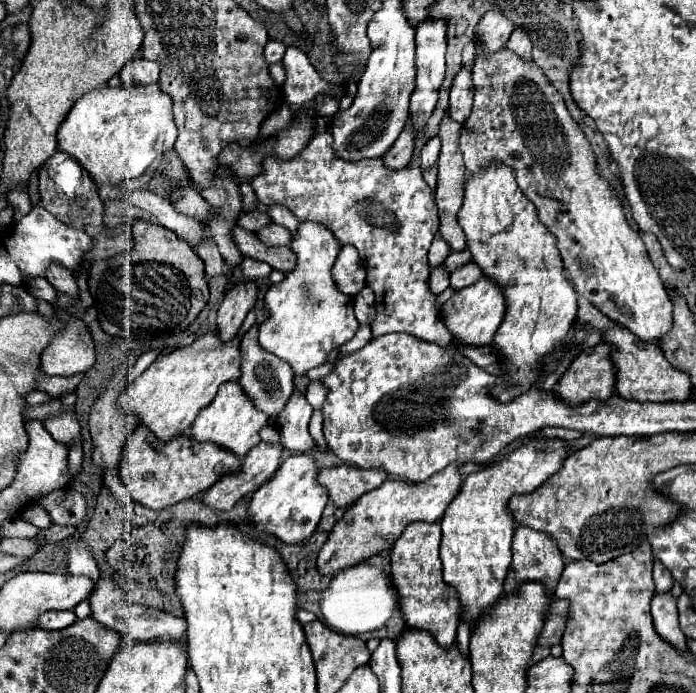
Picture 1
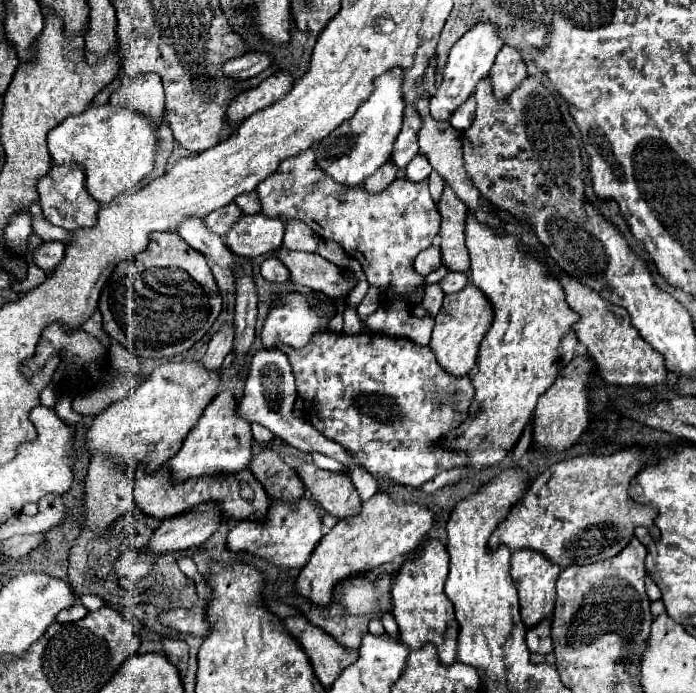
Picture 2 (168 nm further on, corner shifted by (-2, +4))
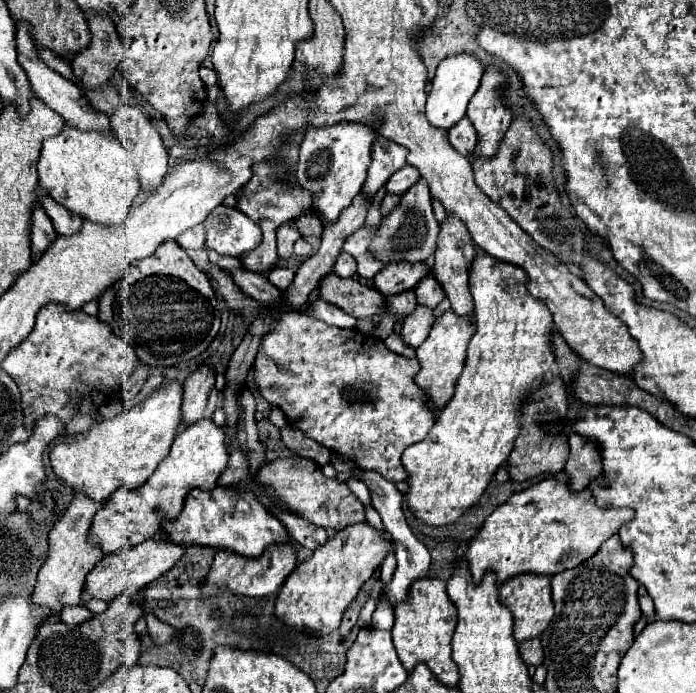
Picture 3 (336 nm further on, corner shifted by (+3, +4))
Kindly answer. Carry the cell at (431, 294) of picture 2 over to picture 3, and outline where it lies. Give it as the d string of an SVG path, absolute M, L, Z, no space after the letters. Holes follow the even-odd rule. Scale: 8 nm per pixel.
M417 305L417 309L411 315L405 317L405 323L403 323L403 329L401 329L403 341L409 343L409 347L417 349L427 339L433 321L435 321L433 309Z

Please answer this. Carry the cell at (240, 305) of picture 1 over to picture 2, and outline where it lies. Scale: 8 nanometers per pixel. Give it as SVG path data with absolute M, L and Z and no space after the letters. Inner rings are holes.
M224 325L208 343L208 351L200 359L200 365L204 365L208 371L220 371L224 357L232 351L232 341L234 341L234 327Z

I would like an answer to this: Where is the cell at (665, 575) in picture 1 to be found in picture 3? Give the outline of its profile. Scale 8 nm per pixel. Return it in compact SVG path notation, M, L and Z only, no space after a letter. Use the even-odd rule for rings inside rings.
M641 585L639 587L639 607L641 607L641 611L643 611L643 615L647 615L649 617L649 621L653 621L653 599L647 595L647 591L645 591L645 587Z

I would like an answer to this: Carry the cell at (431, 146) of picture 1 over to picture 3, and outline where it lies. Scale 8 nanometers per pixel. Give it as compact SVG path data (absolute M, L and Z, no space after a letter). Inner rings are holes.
M405 165L405 167L401 167L399 171L395 171L393 175L391 175L391 179L387 181L387 193L405 193L407 189L411 189L417 181L421 179L421 175L419 175L419 171L415 169L415 167L411 167L411 165Z

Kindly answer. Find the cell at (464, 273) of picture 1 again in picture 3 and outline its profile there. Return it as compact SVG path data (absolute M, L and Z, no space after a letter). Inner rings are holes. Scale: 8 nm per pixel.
M427 275L425 279L421 279L415 287L415 293L417 293L417 303L425 307L437 307L445 299L445 291L433 275Z

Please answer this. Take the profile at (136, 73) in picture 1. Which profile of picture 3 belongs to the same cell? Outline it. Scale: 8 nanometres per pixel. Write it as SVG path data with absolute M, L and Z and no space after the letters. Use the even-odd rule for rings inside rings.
M127 105L117 107L115 113L109 115L109 121L111 121L111 127L113 127L113 131L117 133L121 145L133 155L133 161L135 161L137 171L139 171L141 187L143 187L147 193L155 191L155 187L159 187L159 183L163 181L163 175L165 175L167 169L169 169L167 151L165 151L165 147L163 147L161 135L157 133L155 125L151 123L151 119L149 119L141 109L129 109Z

